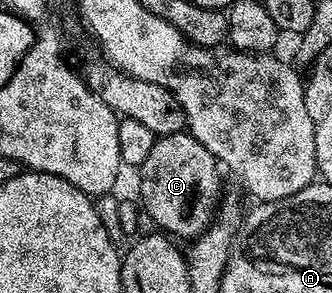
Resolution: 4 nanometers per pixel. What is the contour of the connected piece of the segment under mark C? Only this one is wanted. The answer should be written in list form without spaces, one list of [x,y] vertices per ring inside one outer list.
[[[175,133],[157,137],[146,163],[138,166],[140,173],[139,204],[150,213],[157,230],[173,238],[195,239],[208,230],[222,201],[220,193],[221,166],[216,157],[198,143],[191,133]]]

